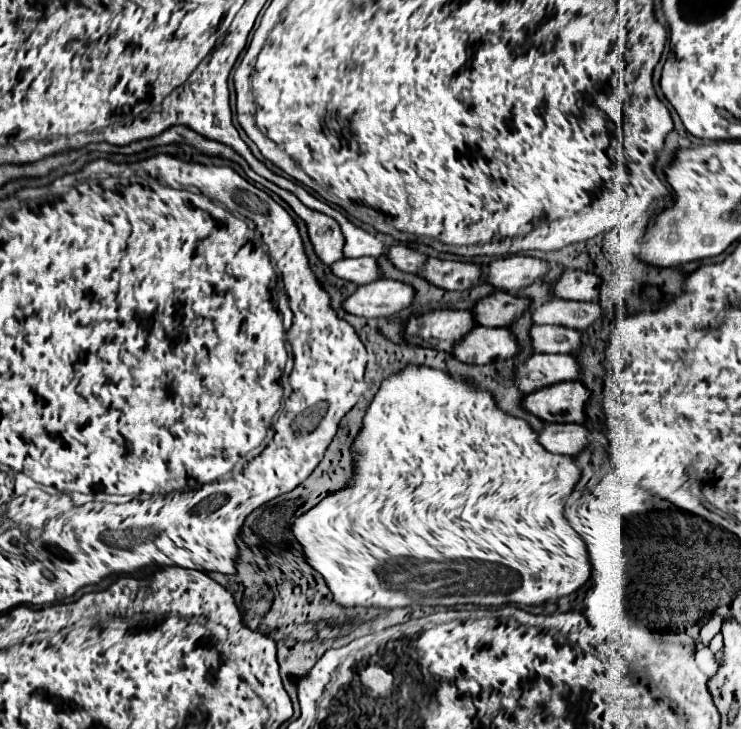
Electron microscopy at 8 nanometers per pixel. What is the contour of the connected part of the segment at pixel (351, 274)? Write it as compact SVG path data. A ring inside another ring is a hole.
M342 258L330 266L336 278L354 282L354 284L368 284L380 280L380 272L374 258Z

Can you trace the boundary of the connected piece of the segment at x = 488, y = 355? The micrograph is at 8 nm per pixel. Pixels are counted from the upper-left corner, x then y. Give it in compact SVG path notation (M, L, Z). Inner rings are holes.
M474 326L458 348L452 350L452 356L466 364L490 364L498 360L512 358L518 352L518 344L508 328L484 328Z

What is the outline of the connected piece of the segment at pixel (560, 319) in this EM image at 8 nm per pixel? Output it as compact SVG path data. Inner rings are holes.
M550 300L532 312L534 324L556 324L574 330L584 330L600 318L600 306L594 302Z

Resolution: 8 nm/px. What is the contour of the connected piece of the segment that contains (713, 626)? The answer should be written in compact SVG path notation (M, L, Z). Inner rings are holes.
M710 620L710 622L700 630L700 642L702 642L702 644L708 644L718 632L720 632L720 620Z

